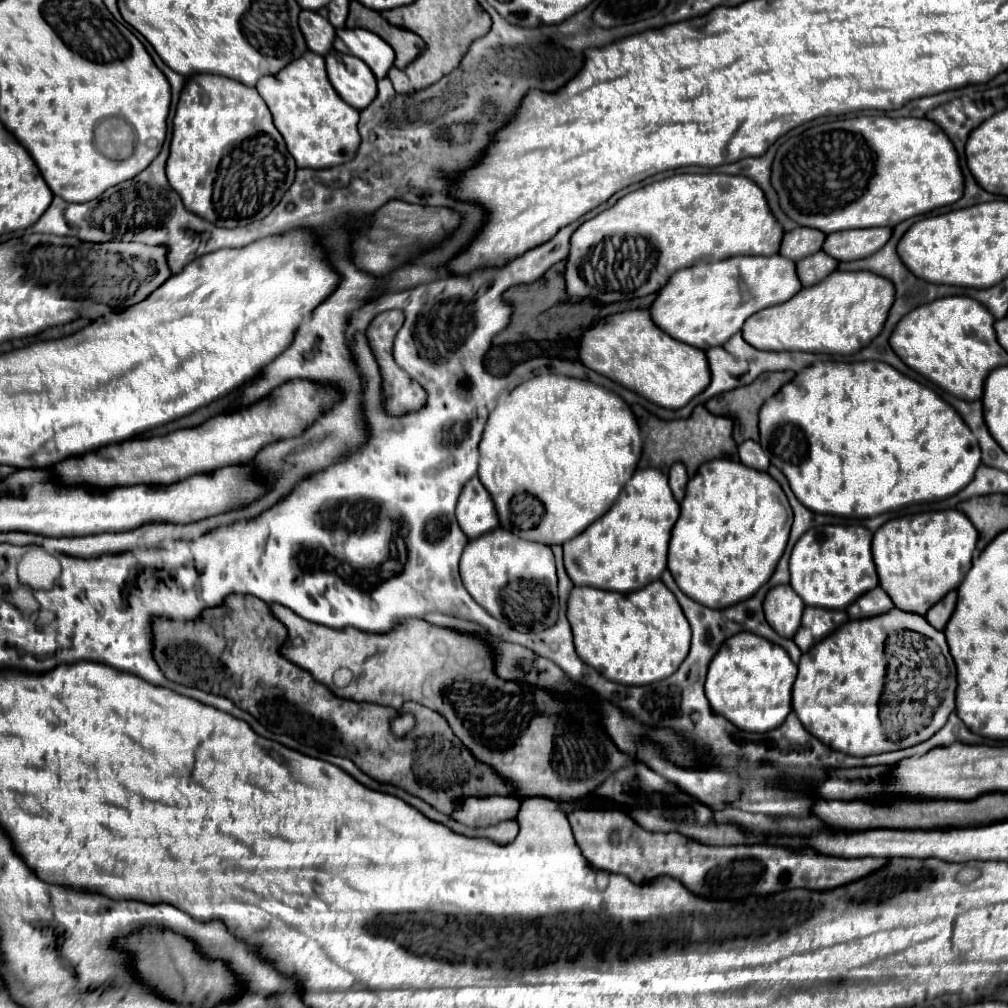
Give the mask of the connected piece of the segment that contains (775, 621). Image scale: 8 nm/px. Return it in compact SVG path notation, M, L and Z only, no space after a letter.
M777 585L767 593L767 597L763 601L763 609L765 609L767 623L781 637L791 639L801 625L801 615L803 615L805 603L789 585Z

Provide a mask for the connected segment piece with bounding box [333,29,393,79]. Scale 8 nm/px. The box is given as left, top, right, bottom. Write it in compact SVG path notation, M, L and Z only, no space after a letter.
M337 29L333 47L341 53L349 53L365 61L377 79L385 79L393 67L393 49L381 41L381 37L365 29Z

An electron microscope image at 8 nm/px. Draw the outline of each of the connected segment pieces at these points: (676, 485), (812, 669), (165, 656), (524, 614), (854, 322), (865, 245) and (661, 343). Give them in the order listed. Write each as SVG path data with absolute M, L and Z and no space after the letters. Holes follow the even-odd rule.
M675 463L673 467L671 467L671 471L669 471L669 485L671 485L671 489L673 489L673 495L675 495L675 499L681 503L681 499L685 497L685 483L689 481L689 477L687 477L687 469L685 469L685 465L683 463Z
M891 609L889 613L877 617L843 623L841 627L837 627L837 631L833 631L829 637L817 643L817 647L811 647L807 653L801 655L799 673L793 683L793 709L803 727L831 749L853 757L867 757L905 749L933 737L947 723L947 717L955 709L955 687L957 687L955 663L953 657L949 655L943 631L933 629L927 623L927 619L917 613Z
M229 595L221 607L213 607L213 609L203 611L201 619L193 621L193 623L155 619L155 623L153 623L153 635L155 635L153 655L159 663L159 667L165 669L165 675L171 681L177 681L187 687L197 687L197 689L213 693L213 695L223 695L223 697L231 699L239 709L249 711L269 731L285 733L285 735L297 739L299 743L317 747L317 749L327 751L331 755L347 757L363 773L367 773L375 781L393 783L397 787L403 787L411 795L417 795L417 797L425 799L427 803L431 803L437 811L449 813L449 811L445 811L445 805L443 805L445 791L433 789L431 785L423 785L415 779L415 773L411 767L415 745L413 745L413 739L409 737L409 735L451 733L445 719L439 713L435 713L419 703L413 703L413 701L405 703L401 707L401 711L395 711L393 707L383 707L377 703L363 703L363 701L359 703L359 701L349 701L349 699L341 699L341 697L333 695L325 685L315 681L309 671L297 667L295 663L291 663L283 655L279 655L279 649L287 641L287 629L271 613L273 613L271 607L253 595ZM403 713L411 713L417 719L417 723L415 723L413 733L407 733L405 737L395 737L391 731L391 721Z
M497 527L467 543L459 571L469 595L497 621L521 633L539 633L557 621L559 597L551 547L517 539L511 531Z
M833 271L827 279L817 285L801 289L793 299L767 307L745 321L743 339L753 343L757 349L765 351L809 351L809 353L829 353L829 355L853 355L859 349L867 347L885 325L889 317L889 307L893 305L893 283L873 275L871 271Z
M869 227L869 229L849 229L831 233L825 239L823 251L839 261L855 261L879 251L893 231L889 227Z
M649 309L621 311L587 329L581 339L579 361L665 409L681 409L709 387L709 363L705 351L681 343L661 331L653 323Z

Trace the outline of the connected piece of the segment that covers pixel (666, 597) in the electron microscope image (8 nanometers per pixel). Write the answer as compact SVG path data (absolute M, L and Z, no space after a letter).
M653 581L647 587L631 593L615 593L593 587L573 587L567 601L567 619L573 629L577 655L609 681L621 685L649 685L661 681L683 663L691 645L691 627L685 619L675 595L661 583Z

